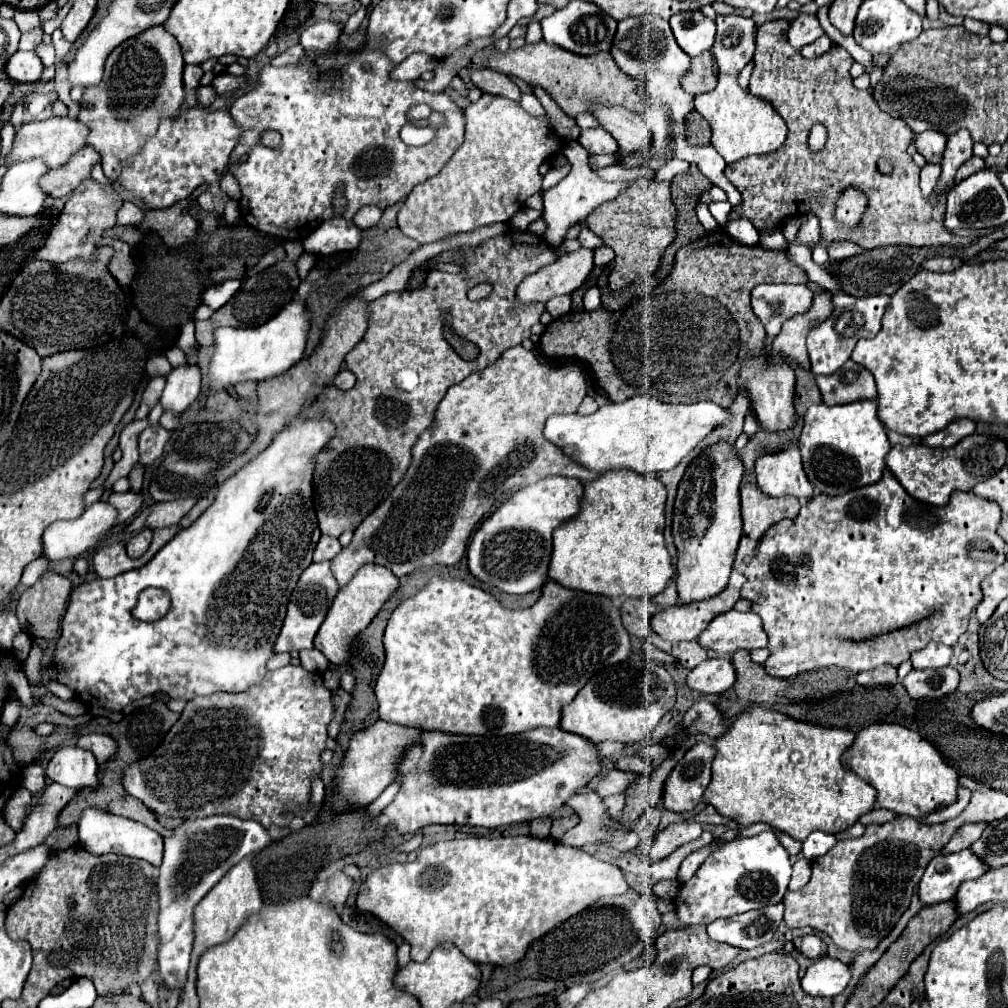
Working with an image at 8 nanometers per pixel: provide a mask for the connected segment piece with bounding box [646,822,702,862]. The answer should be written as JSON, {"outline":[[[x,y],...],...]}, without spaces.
{"outline":[[[676,822],[660,830],[652,842],[652,846],[646,850],[650,862],[660,862],[668,858],[678,846],[698,838],[702,834],[702,828],[698,822]]]}

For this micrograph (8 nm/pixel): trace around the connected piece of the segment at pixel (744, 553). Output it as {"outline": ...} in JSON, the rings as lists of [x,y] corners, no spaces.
{"outline":[[[756,482],[742,484],[742,538],[736,552],[736,566],[754,554],[762,534],[782,518],[796,518],[800,510],[798,498],[768,498],[756,486]]]}

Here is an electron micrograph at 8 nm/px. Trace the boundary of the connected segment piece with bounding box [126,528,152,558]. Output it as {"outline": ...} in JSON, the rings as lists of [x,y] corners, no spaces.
{"outline":[[[144,528],[142,532],[136,532],[136,534],[128,540],[126,550],[128,550],[128,556],[130,556],[130,558],[140,558],[140,556],[144,554],[144,550],[146,550],[144,544],[150,542],[150,540],[148,540],[148,534],[152,534],[150,528]]]}

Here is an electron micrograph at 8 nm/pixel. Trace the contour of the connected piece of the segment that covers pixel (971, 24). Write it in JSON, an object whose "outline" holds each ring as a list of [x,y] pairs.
{"outline":[[[964,18],[964,28],[968,28],[974,34],[982,34],[982,36],[988,36],[988,32],[990,32],[988,24],[984,24],[980,20],[974,20],[974,18]]]}

